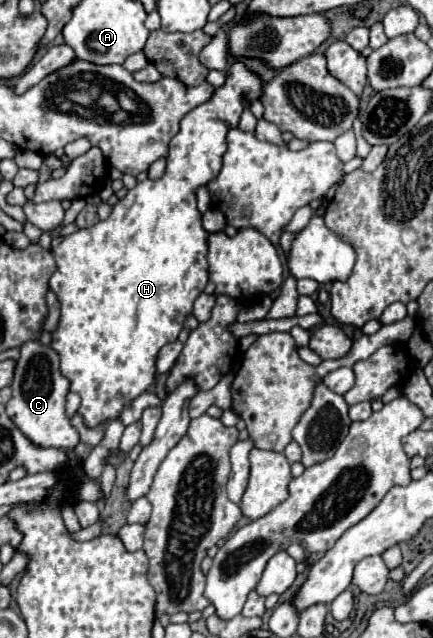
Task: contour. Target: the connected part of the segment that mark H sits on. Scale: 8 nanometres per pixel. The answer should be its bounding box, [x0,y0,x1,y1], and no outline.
[49,62,263,428]

